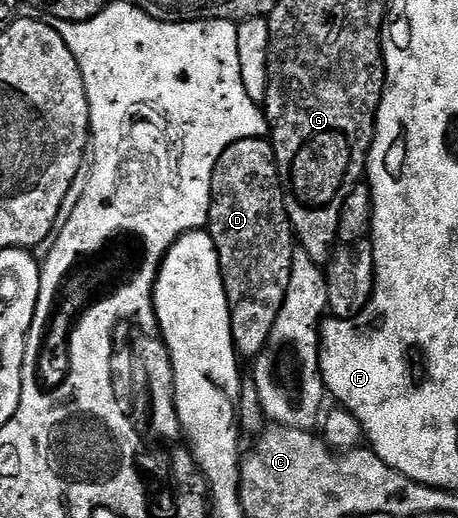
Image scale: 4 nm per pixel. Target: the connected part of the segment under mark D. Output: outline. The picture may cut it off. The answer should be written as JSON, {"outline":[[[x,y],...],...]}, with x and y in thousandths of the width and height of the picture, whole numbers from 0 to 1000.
{"outline":[[[541,266],[507,274],[507,282],[480,297],[480,313],[472,313],[472,328],[463,336],[454,446],[480,498],[511,672],[522,689],[561,691],[583,678],[581,662],[587,666],[598,647],[598,624],[629,568],[629,537],[638,537],[638,498],[646,485],[642,440],[633,434],[624,403],[624,375],[616,369],[598,282],[587,268]]]}

